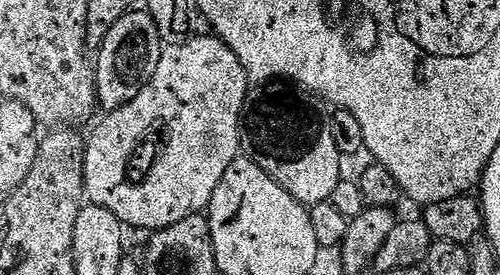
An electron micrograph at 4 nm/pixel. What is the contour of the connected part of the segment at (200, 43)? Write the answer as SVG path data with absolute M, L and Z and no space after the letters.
M216 35L195 37L191 41L184 41L182 45L170 45L162 48L159 67L149 82L152 83L153 93L157 93L157 97L161 97L161 93L177 93L177 97L181 97L181 105L169 105L169 109L165 109L165 113L169 113L169 117L173 117L173 137L169 137L169 149L165 149L165 157L161 157L161 165L157 165L157 169L153 169L153 177L149 177L149 185L141 185L141 189L121 189L121 197L109 197L109 210L120 219L122 226L130 227L129 225L134 225L137 229L156 231L171 227L188 217L204 214L208 210L211 199L215 195L215 187L219 187L219 183L223 179L227 167L231 167L231 163L236 161L242 152L241 112L245 106L245 98L249 96L251 82L245 73L243 63L239 63L235 51L231 51L231 47L227 47L221 42L220 37Z

